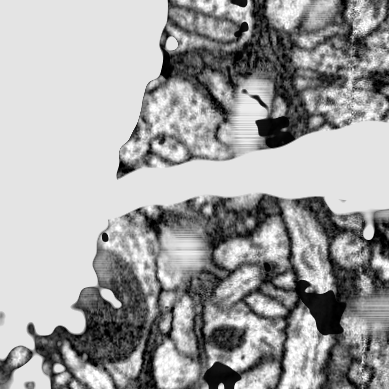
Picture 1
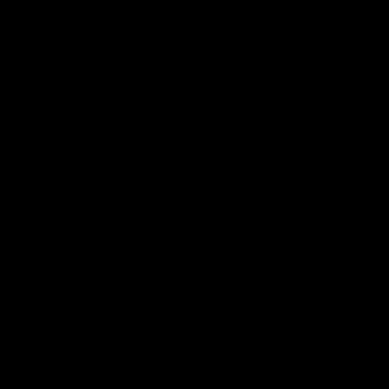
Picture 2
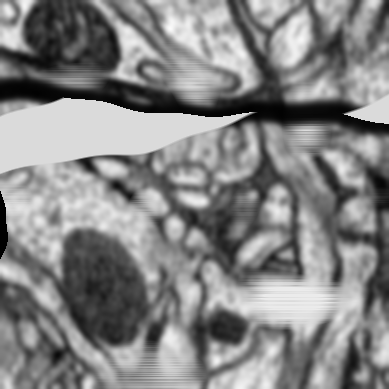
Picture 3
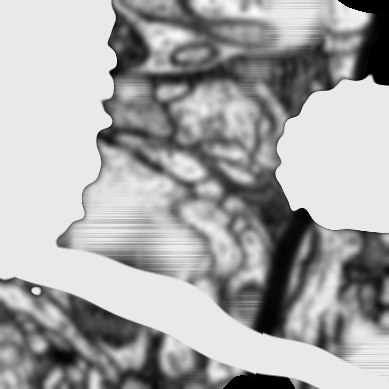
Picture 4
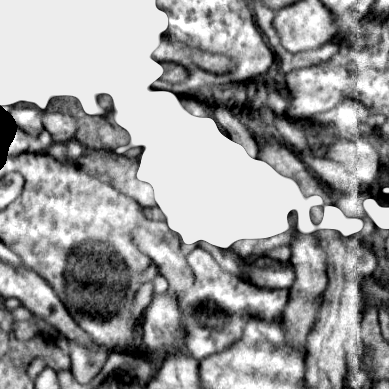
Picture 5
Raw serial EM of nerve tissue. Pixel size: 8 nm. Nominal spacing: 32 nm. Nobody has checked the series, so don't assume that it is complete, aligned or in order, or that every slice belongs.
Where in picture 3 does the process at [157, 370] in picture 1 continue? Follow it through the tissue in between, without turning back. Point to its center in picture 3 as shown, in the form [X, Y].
[176, 355]

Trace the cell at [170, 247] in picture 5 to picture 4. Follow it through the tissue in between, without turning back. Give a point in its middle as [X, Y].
[204, 214]

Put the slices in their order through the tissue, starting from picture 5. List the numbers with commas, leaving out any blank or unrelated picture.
5, 4, 3, 1

